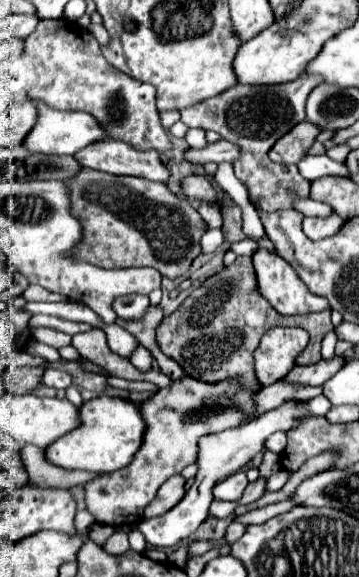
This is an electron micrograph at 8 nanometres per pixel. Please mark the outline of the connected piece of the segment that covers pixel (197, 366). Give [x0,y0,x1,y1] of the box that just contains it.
[157,257,333,391]

